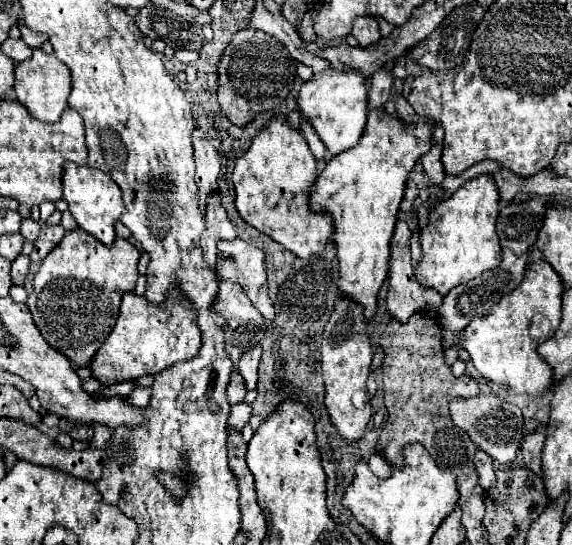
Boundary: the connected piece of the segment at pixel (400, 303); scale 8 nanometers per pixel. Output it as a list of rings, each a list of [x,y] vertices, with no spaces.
[[[397,220],[395,232],[391,238],[391,260],[389,260],[389,292],[387,292],[387,310],[397,322],[409,322],[411,314],[419,312],[425,304],[439,308],[441,306],[441,296],[435,290],[427,290],[415,282],[413,266],[411,266],[411,252],[409,252],[409,240],[411,240],[411,230],[405,220]]]

